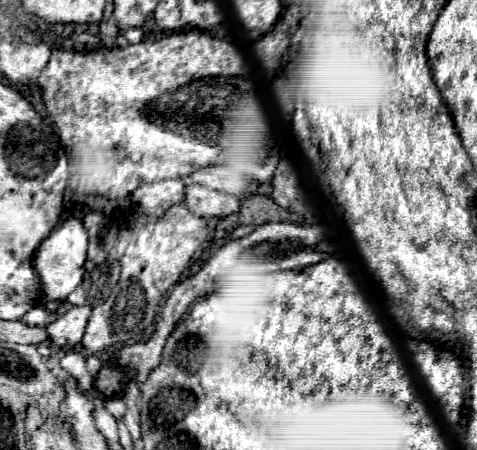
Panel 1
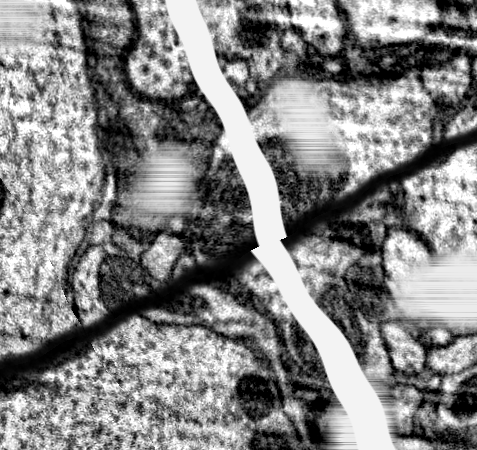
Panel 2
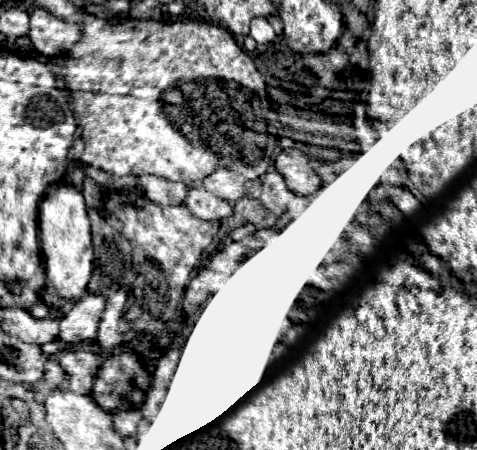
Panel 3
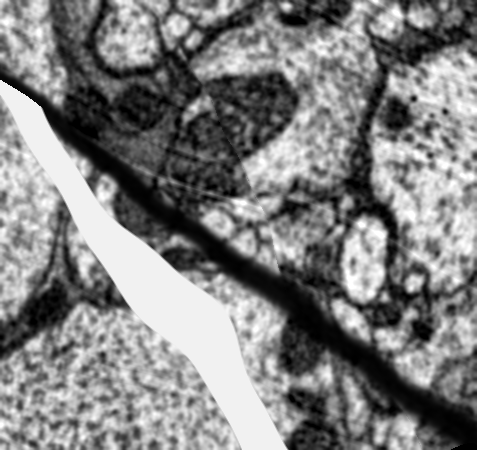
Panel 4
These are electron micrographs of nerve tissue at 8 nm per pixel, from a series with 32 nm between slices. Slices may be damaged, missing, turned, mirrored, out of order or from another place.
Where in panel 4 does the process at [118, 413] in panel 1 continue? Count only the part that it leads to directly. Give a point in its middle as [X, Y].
[382, 423]

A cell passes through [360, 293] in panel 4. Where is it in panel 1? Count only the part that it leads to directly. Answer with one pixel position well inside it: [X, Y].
[59, 260]

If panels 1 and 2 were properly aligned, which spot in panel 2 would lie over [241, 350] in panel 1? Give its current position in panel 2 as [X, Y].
[210, 391]

